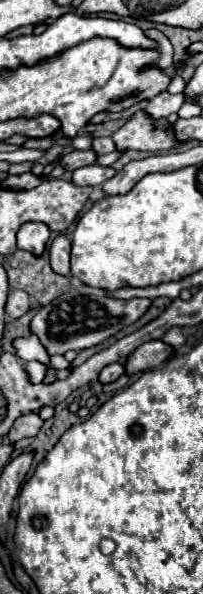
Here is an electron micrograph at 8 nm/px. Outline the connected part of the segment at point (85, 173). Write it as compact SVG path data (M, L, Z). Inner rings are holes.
M87 165L87 167L79 167L77 171L73 171L71 181L75 185L103 185L107 179L111 179L115 175L115 169L111 167L103 167L103 165Z

